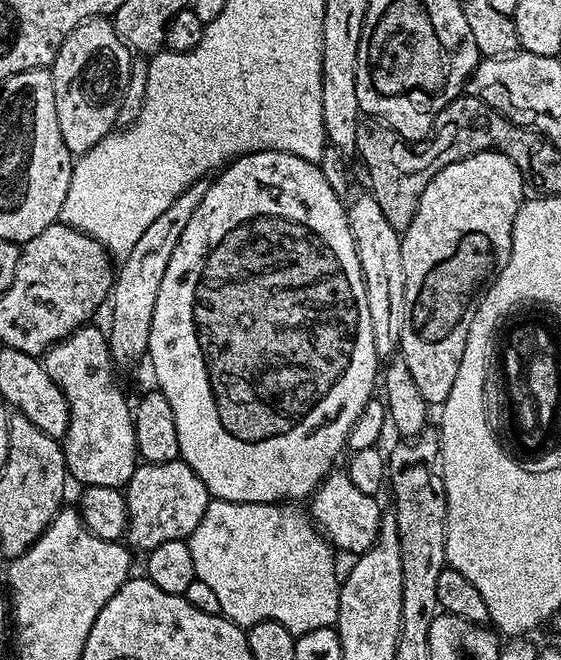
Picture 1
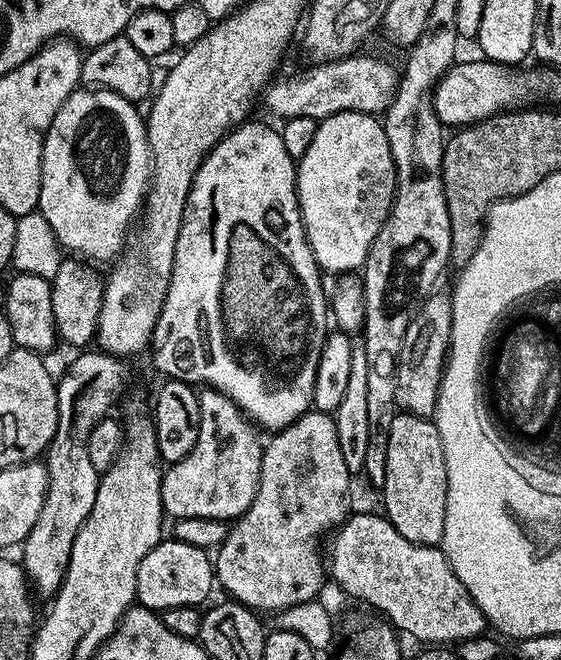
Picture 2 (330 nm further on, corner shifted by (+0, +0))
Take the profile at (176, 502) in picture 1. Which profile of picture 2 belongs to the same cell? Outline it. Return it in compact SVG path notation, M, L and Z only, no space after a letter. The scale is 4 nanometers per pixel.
M216 388L199 389L200 426L194 450L182 462L167 465L162 478L162 506L169 517L235 521L254 502L262 474L261 433L233 400Z

